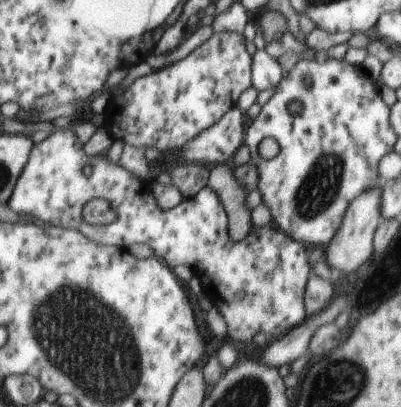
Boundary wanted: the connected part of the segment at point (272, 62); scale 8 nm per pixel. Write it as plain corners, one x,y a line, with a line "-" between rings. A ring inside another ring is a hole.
256,50
252,66
253,86
258,91
275,91
283,78
283,67
277,58
271,57
265,50

